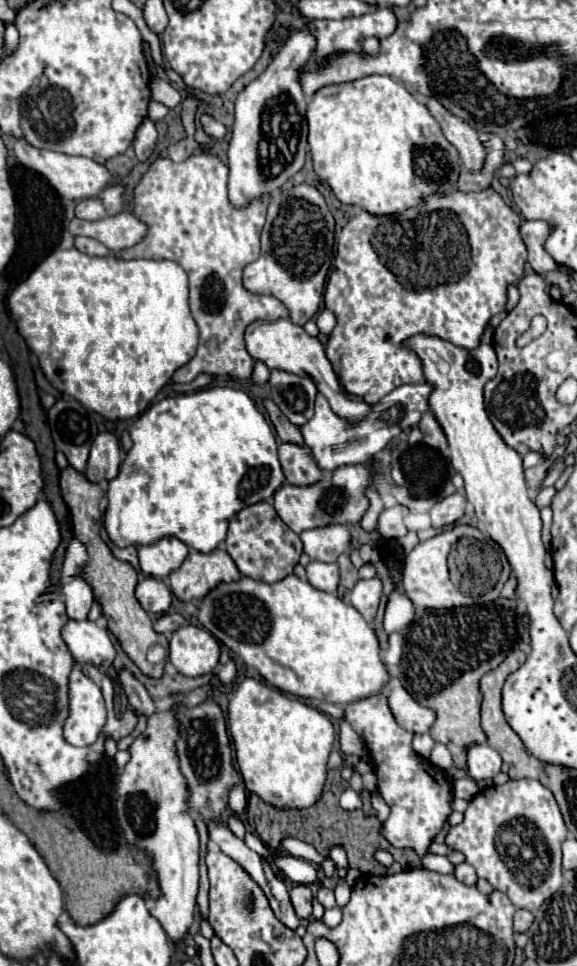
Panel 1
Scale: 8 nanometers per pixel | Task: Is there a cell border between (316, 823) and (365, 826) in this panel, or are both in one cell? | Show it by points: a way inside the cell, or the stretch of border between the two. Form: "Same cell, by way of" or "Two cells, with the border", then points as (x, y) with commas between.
Same cell, by way of (318, 821)

